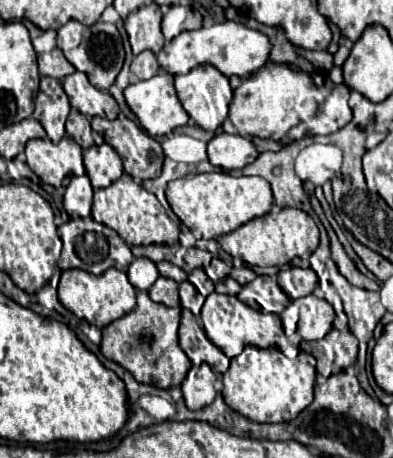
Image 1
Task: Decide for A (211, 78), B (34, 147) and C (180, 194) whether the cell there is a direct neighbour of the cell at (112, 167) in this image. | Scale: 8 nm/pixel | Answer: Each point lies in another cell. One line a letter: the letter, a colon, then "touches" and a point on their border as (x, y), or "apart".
A: apart
B: touches (83, 162)
C: apart

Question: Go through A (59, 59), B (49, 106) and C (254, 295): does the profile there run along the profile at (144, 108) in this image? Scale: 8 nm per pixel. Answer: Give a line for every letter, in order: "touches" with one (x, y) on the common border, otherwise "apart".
A: apart
B: apart
C: apart

